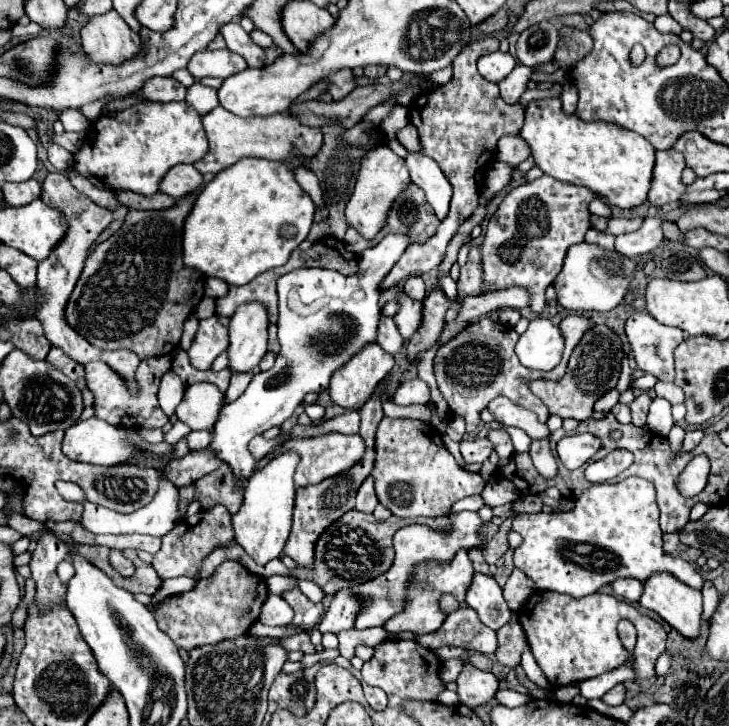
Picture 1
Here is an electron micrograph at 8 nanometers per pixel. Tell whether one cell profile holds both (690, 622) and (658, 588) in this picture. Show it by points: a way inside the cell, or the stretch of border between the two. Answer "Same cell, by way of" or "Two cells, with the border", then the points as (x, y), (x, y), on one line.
Same cell, by way of (675, 608)

